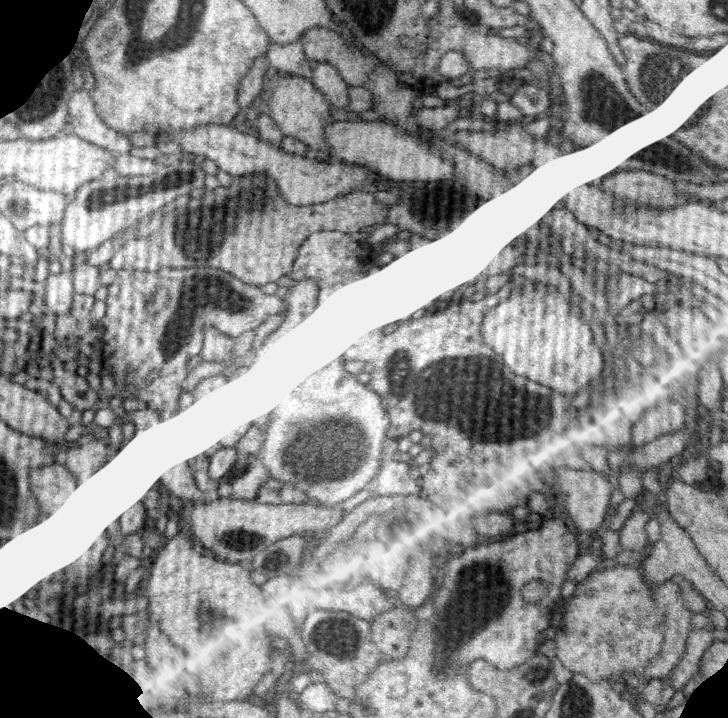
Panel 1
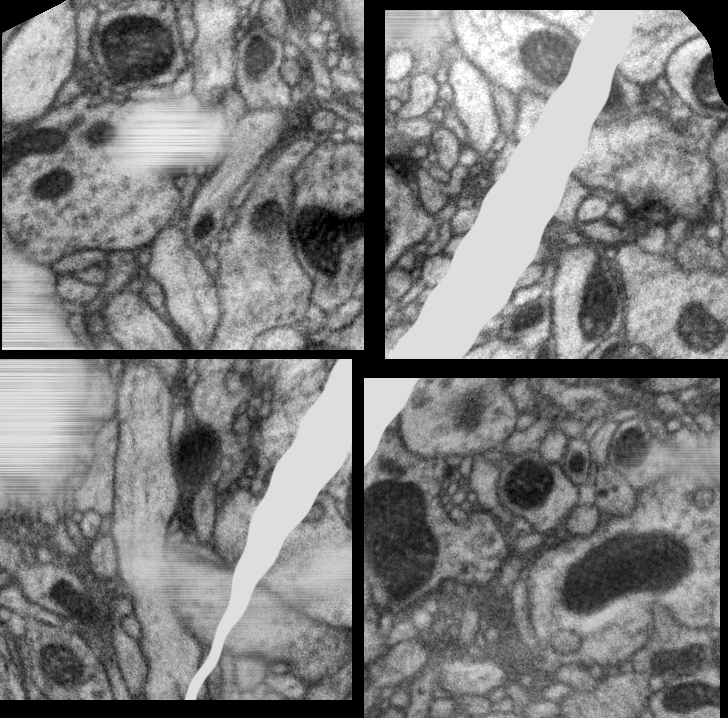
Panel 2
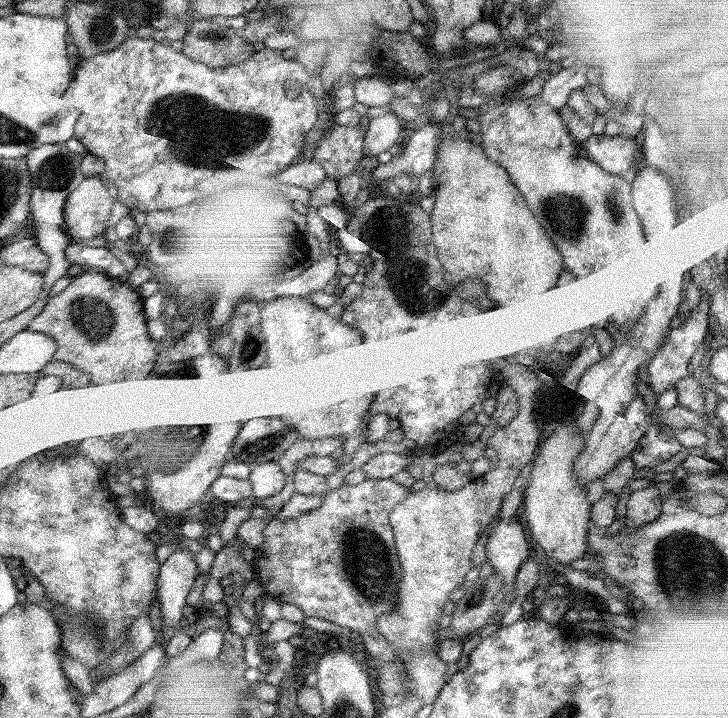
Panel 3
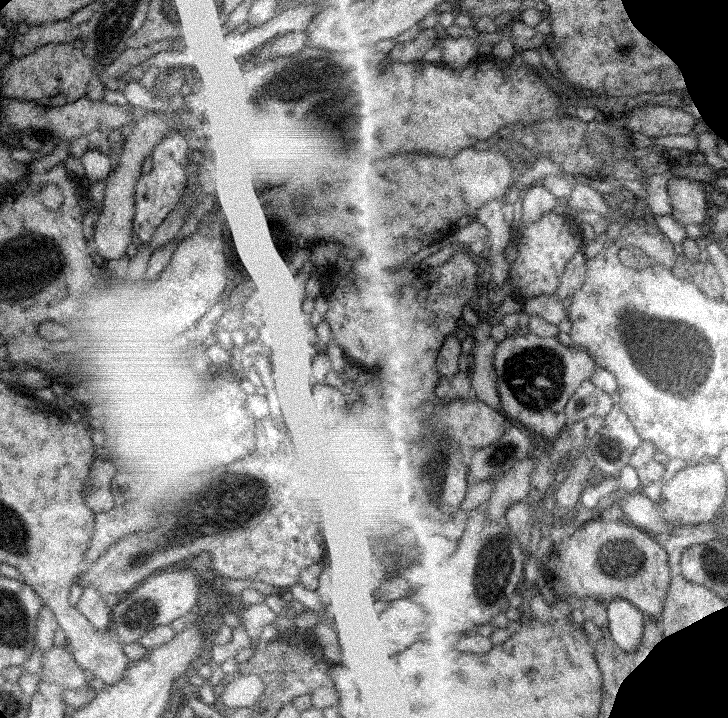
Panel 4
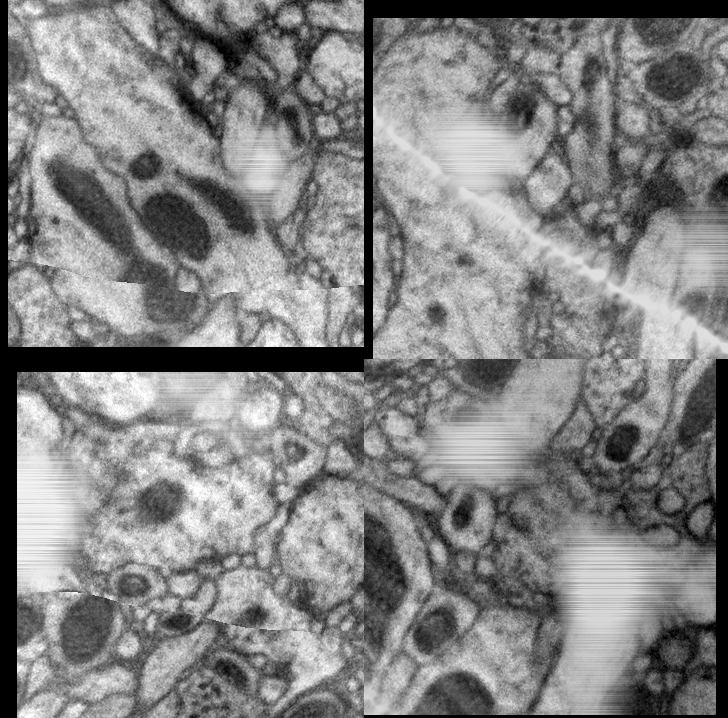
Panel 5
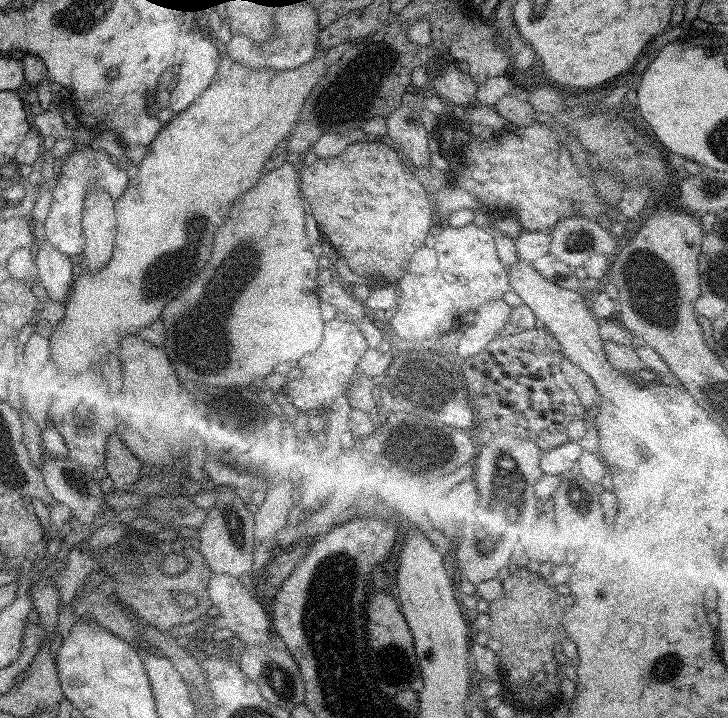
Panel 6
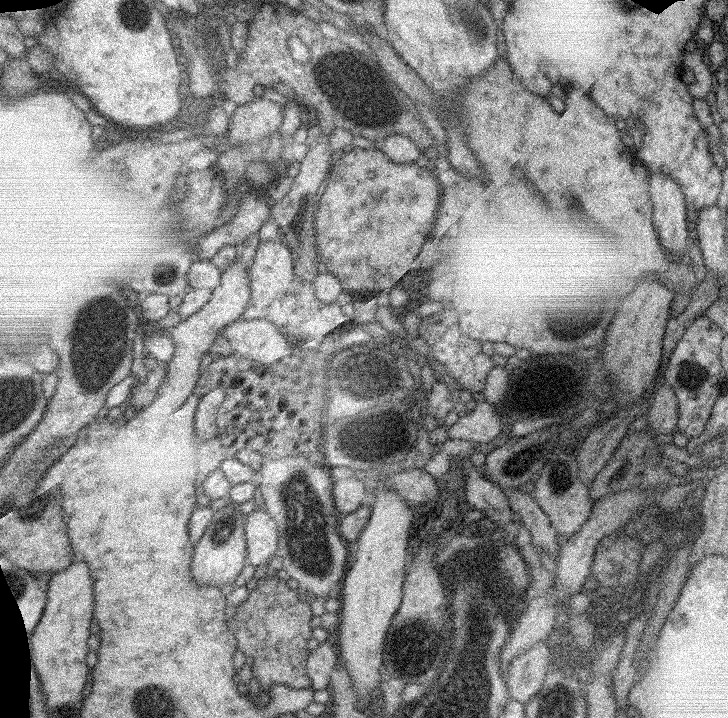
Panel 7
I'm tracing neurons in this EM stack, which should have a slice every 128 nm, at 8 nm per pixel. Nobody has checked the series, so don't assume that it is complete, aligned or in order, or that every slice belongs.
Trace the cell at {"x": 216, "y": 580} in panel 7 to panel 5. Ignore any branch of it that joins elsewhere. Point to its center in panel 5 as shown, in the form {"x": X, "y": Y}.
{"x": 526, "y": 132}

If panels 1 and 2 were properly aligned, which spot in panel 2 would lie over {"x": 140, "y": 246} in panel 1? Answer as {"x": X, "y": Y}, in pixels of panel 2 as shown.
{"x": 288, "y": 172}

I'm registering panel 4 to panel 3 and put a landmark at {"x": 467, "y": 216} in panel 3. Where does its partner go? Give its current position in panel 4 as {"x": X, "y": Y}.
{"x": 415, "y": 207}

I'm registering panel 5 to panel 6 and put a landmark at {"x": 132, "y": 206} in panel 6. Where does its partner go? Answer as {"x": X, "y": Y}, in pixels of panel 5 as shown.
{"x": 204, "y": 150}

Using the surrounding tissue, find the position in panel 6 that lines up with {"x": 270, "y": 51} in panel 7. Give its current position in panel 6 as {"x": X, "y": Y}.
{"x": 446, "y": 30}

